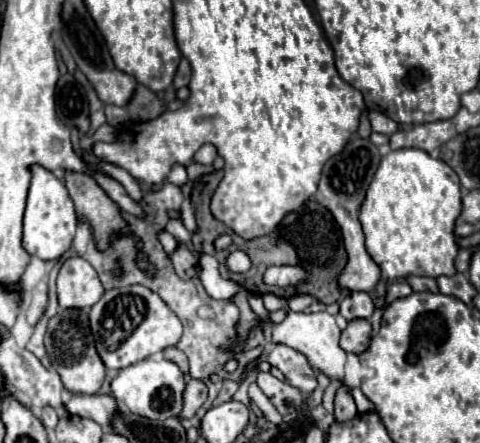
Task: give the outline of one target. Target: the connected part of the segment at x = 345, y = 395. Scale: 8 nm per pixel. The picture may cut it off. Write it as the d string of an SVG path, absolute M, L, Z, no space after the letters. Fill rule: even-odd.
M342 385L342 387L336 391L336 399L334 399L334 417L336 417L336 421L346 421L346 419L352 419L354 415L358 415L354 397L352 397L350 389L348 389L346 385Z

